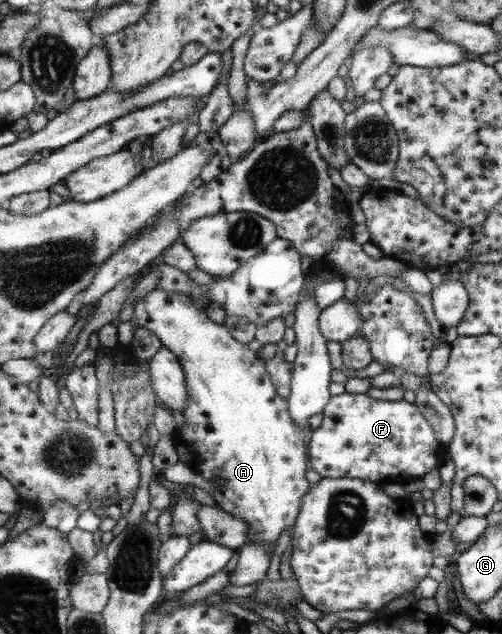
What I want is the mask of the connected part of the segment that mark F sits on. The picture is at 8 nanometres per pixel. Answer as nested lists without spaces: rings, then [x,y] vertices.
[[[346,391],[334,395],[324,409],[321,425],[309,433],[310,469],[322,478],[358,478],[382,484],[392,476],[418,482],[438,466],[440,444],[432,425],[414,403],[376,400]]]

